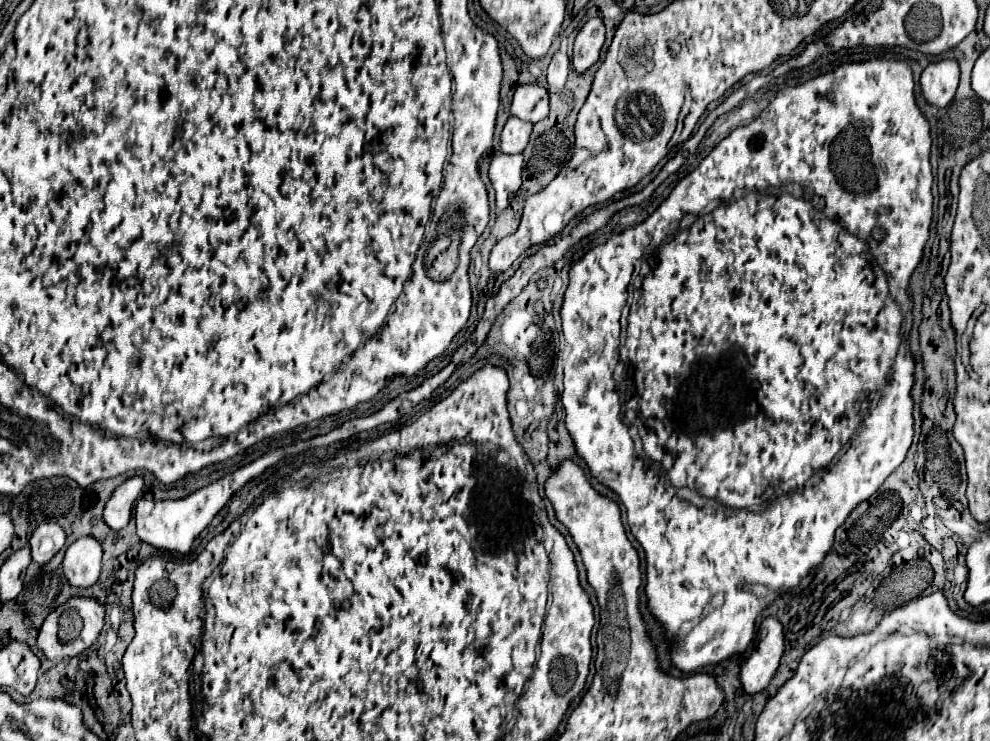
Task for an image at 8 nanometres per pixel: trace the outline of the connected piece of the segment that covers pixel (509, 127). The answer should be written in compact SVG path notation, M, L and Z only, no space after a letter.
M510 116L504 130L502 130L502 152L506 154L518 154L526 148L530 132L534 124L528 124L526 120L520 120L516 116Z

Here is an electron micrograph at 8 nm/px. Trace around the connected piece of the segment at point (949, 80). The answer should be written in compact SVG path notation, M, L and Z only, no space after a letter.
M956 60L930 62L920 78L922 94L930 104L944 108L954 98L958 80L960 80L960 66L956 64Z

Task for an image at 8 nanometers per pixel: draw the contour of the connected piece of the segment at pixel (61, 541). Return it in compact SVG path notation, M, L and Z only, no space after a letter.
M44 522L40 524L30 538L32 546L32 560L38 564L46 564L52 560L52 556L66 544L66 532L60 528L60 524Z

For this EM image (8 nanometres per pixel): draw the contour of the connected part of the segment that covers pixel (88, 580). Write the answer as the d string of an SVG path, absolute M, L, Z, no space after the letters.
M84 536L68 546L64 558L64 574L72 586L92 586L102 570L102 544L94 536Z

